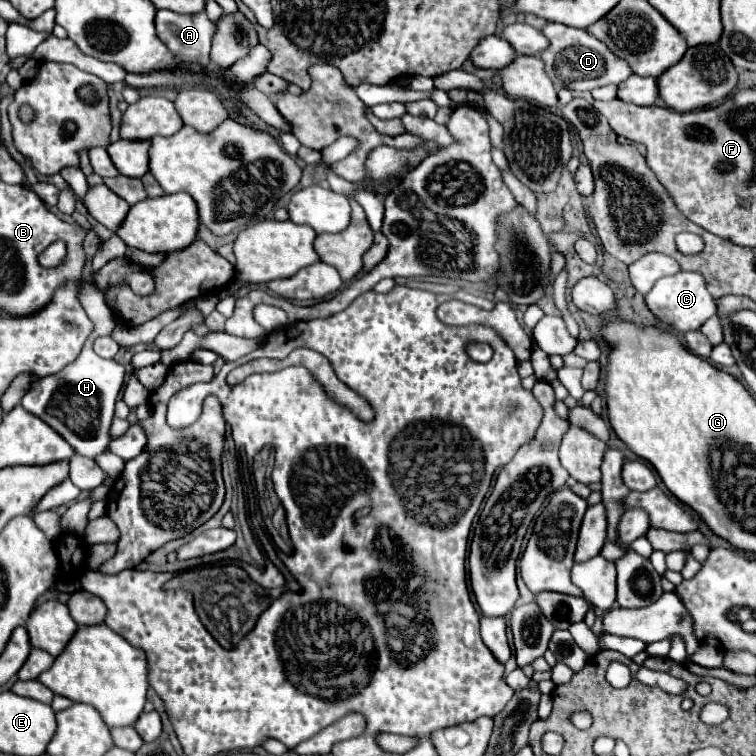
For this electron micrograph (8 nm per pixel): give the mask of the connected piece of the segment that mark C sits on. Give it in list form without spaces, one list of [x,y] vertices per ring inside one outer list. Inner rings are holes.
[[[679,271],[671,277],[659,279],[647,295],[647,305],[657,315],[657,319],[661,319],[667,327],[671,327],[677,333],[699,329],[709,317],[717,313],[715,299],[707,291],[705,279],[701,277],[701,273],[689,273],[689,271]]]

